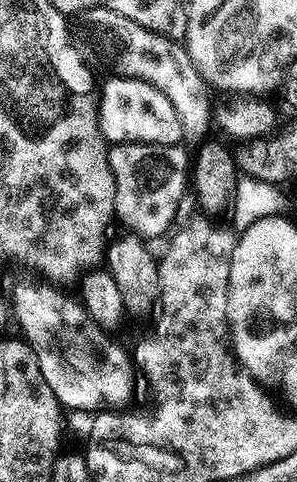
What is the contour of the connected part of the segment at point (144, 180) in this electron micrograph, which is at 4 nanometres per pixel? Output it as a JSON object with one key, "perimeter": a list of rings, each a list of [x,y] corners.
{"perimeter":[[[117,143],[108,147],[110,169],[114,173],[116,186],[117,220],[125,223],[125,228],[152,241],[155,235],[160,235],[176,219],[180,211],[180,202],[184,199],[184,190],[190,187],[190,155],[183,151],[183,146],[163,147],[157,143]]]}

